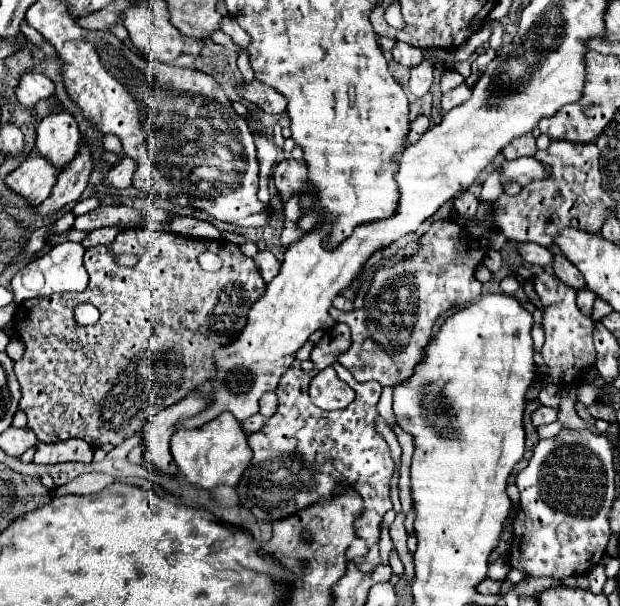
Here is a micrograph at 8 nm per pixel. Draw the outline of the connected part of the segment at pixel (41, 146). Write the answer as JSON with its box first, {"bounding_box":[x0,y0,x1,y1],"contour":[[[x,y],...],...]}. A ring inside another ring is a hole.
{"bounding_box":[37,112,81,168],"contour":[[[53,112],[37,124],[37,150],[55,166],[65,168],[75,156],[81,134],[69,112]]]}

